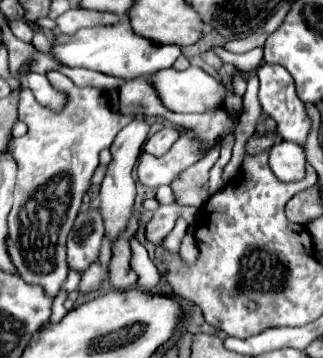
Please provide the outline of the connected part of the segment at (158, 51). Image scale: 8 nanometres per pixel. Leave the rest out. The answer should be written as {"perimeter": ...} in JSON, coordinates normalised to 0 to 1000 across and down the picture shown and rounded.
{"perimeter":[[[390,56],[353,67],[353,73],[291,73],[291,78],[254,78],[235,95],[167,95],[155,106],[161,162],[180,168],[180,179],[211,190],[272,190],[297,196],[334,212],[365,212],[384,223],[415,223],[433,212],[464,212],[502,190],[526,190],[545,162],[557,156],[551,128],[502,128],[477,123],[440,101],[421,101]]]}

